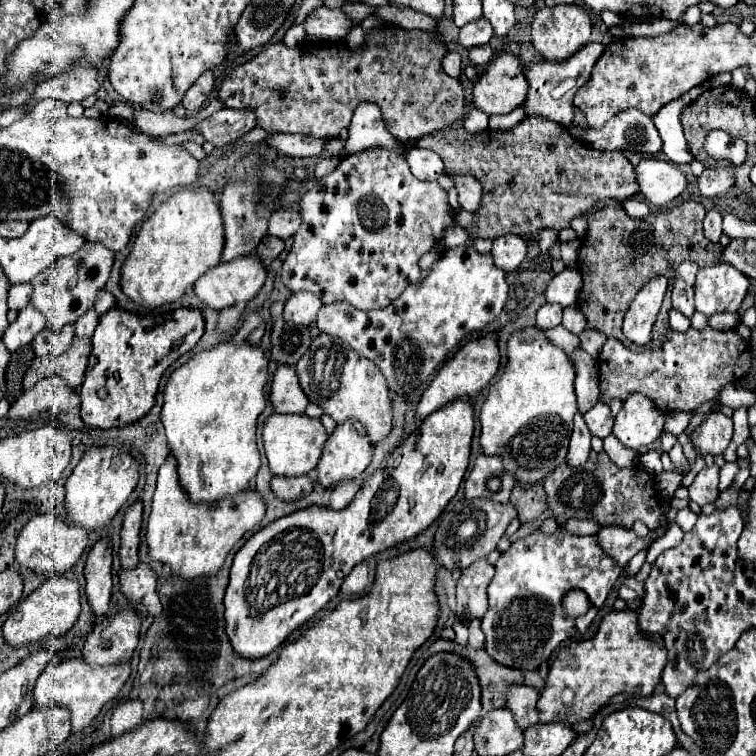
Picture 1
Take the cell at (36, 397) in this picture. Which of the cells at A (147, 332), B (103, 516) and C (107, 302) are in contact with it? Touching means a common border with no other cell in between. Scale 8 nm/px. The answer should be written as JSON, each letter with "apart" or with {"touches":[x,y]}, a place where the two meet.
{"A":{"touches":[79,399]},"B":"apart","C":"apart"}

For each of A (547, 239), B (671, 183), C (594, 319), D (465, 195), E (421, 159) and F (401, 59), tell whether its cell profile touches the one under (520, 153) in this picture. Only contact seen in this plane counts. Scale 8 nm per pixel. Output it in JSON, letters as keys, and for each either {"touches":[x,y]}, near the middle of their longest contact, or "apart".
{"A":{"touches":[547,228]},"B":{"touches":[635,179]},"C":{"touches":[602,204]},"D":{"touches":[478,182]},"E":{"touches":[434,152]},"F":{"touches":[435,132]}}

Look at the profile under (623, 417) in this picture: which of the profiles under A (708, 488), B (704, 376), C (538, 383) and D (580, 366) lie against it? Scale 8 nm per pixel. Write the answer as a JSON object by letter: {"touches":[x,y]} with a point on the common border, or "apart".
{"A":"apart","B":{"touches":[648,398]},"C":"apart","D":"apart"}

